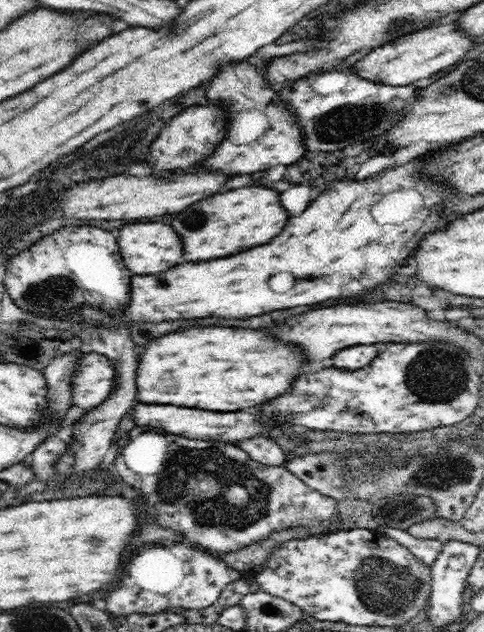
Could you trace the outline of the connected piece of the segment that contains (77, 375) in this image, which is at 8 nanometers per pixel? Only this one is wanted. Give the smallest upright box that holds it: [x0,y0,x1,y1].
[73,352,113,410]

